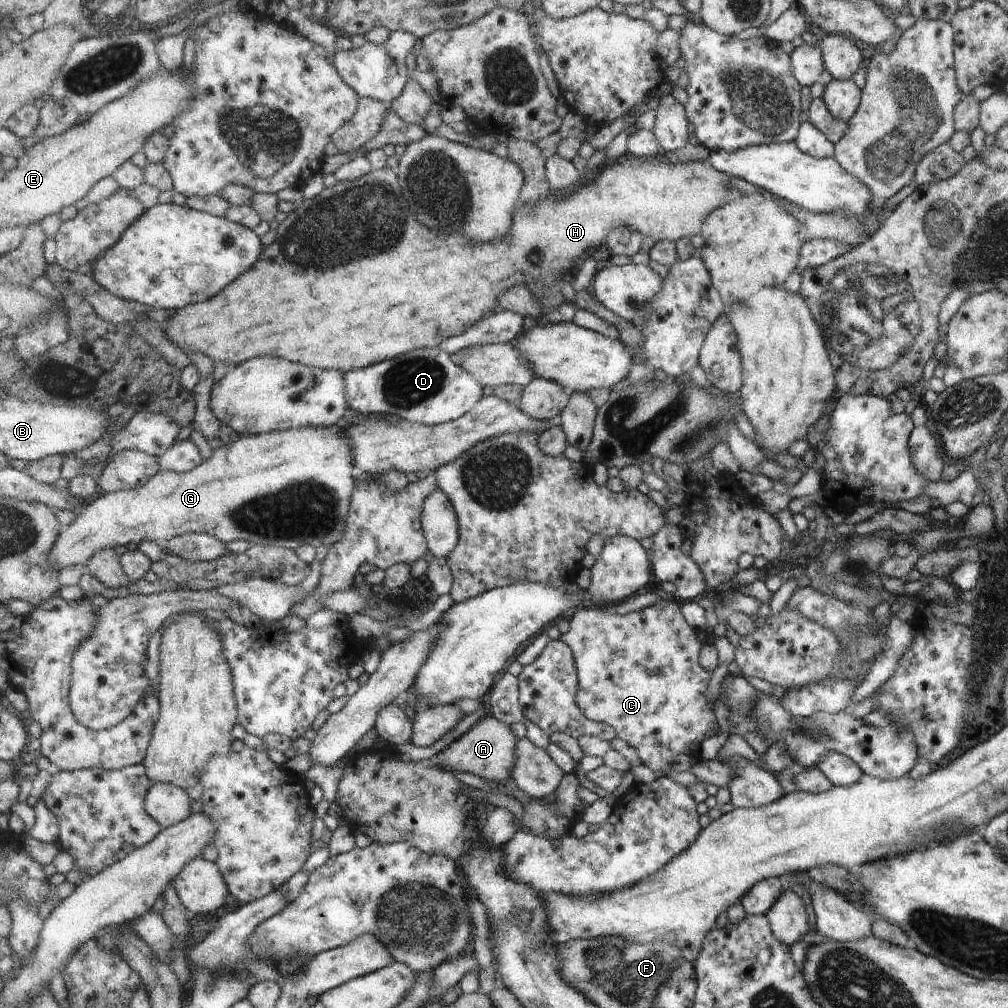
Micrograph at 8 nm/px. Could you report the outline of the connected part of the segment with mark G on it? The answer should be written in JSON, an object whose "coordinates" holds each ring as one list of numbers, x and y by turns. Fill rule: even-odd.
{"coordinates":[[309,426,300,429,289,429,287,431,270,432,246,437,239,437,234,443,223,445,214,444,213,454,208,460,204,460,201,466,197,466,195,470,188,473,178,473,175,471,159,471,157,476,152,476,144,485,140,485,125,490,115,491,112,493,98,493,91,498,87,504,77,513,77,518,69,525,61,529,61,536,57,540,57,544,53,546,51,552,51,566,53,568,67,568,67,566,83,566,87,569,89,562,93,556,103,550,103,548,117,548,122,544,131,544,134,542,139,544,143,540,153,541,159,544,161,548,167,548,167,540,181,536,183,534,205,533,210,534,213,538,225,542,225,544,233,540,246,540,250,545,267,545,270,547,285,547,289,550,297,550,305,545,326,546,331,548,333,544,337,544,347,528,347,516,351,510,351,498,355,492,356,483,359,478,355,464,353,464,353,444,343,436,345,429,317,428]]}

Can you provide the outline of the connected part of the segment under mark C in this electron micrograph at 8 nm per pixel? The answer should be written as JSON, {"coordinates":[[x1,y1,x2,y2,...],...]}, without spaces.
{"coordinates":[[665,596,661,600,657,600,653,606,647,606,641,610,630,612,629,614,609,614,603,612,599,606,587,604,586,606,578,608,569,620,569,630,561,634,559,640,563,640,569,648,572,648,573,654,576,657,576,665,578,668,578,678,580,680,580,691,577,692,577,704,580,705,581,712,592,721,609,724,615,728,617,736,624,740,628,745,633,747,639,754,639,759,642,764,655,770,655,772,671,772,673,770,673,760,681,754,685,754,689,750,689,746,697,747,703,738,709,738,711,732,717,732,719,727,715,722,715,714,713,714,713,705,707,700,706,692,707,684,709,684,710,672,703,670,699,666,699,650,701,650,701,642,697,638,697,630,693,630,689,626,689,622,685,620,682,611,683,603,674,597]]}

